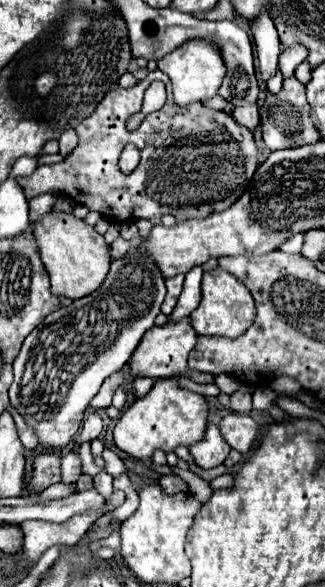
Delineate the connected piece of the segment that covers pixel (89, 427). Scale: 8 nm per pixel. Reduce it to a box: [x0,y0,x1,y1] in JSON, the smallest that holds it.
[75,412,103,446]

